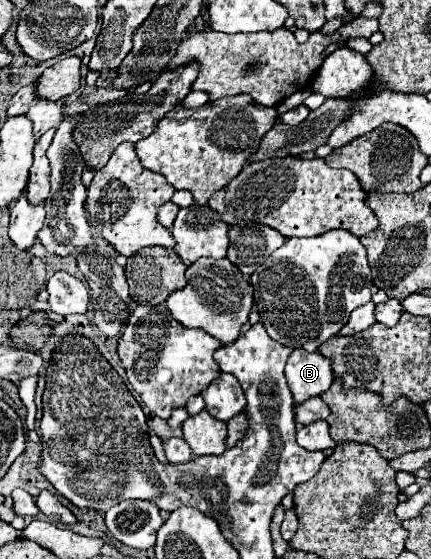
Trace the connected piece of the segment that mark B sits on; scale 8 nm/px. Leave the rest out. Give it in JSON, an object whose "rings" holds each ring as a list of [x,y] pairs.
{"rings":[[[294,349],[286,363],[286,379],[294,395],[294,403],[302,403],[314,395],[324,393],[332,381],[332,363],[320,351],[308,353]]]}

